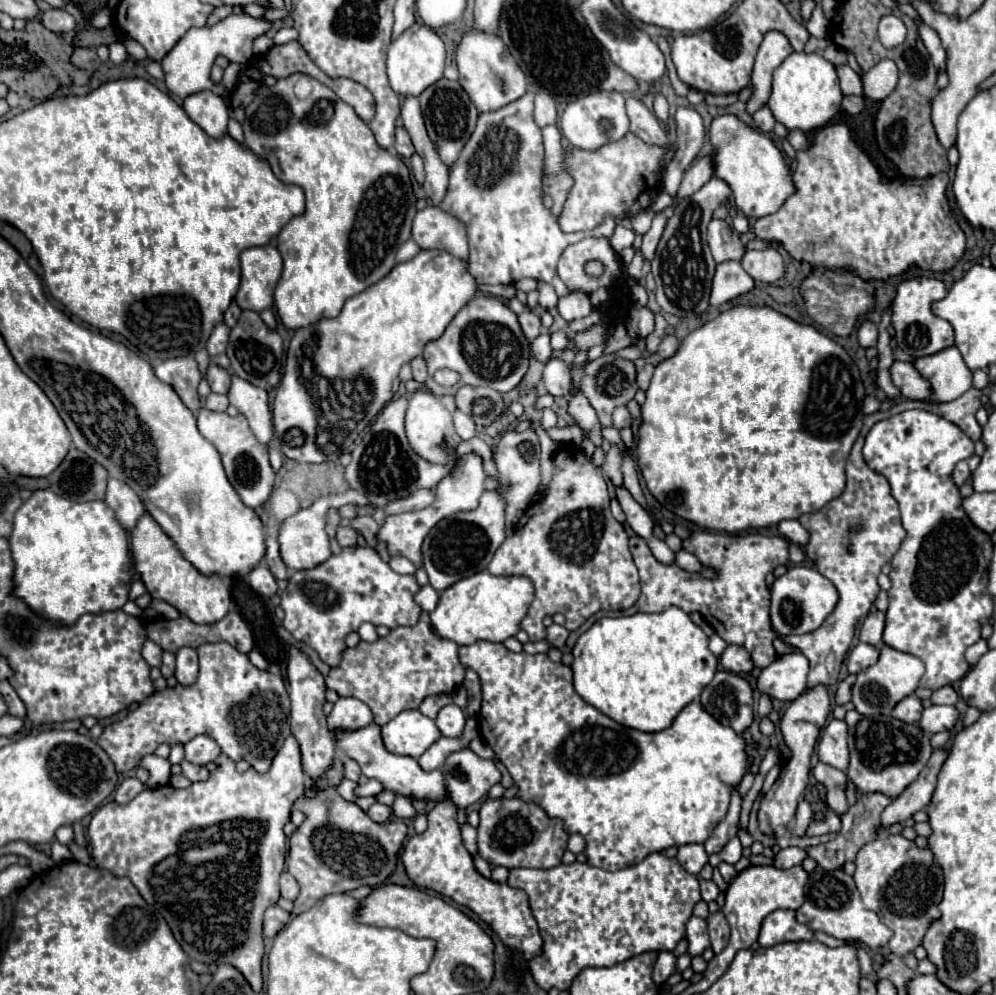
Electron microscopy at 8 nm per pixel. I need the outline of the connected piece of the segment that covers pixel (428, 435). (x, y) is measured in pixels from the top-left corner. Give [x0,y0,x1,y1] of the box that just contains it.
[406,389,462,463]

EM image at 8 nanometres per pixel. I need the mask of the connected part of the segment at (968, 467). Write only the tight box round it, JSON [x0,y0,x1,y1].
[952,455,980,487]

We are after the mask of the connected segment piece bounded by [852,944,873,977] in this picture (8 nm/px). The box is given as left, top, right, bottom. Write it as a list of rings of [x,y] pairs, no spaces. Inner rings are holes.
[[[857,944],[852,945],[857,949],[857,955],[860,963],[862,976],[868,977],[873,971],[873,961],[863,948],[858,946]]]

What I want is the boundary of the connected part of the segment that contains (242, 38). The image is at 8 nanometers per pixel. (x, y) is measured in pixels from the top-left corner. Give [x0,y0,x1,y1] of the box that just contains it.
[162,15,270,97]

